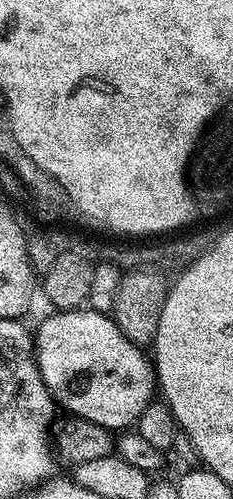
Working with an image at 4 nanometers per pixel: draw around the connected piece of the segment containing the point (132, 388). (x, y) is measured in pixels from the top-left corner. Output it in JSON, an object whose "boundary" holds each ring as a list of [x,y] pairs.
{"boundary":[[[90,309],[55,311],[44,321],[33,335],[35,344],[35,363],[39,366],[41,377],[60,408],[68,407],[70,414],[77,419],[93,421],[117,433],[122,429],[138,424],[141,413],[157,395],[157,376],[153,363],[145,356],[144,348],[129,342],[121,333],[110,314]]]}

